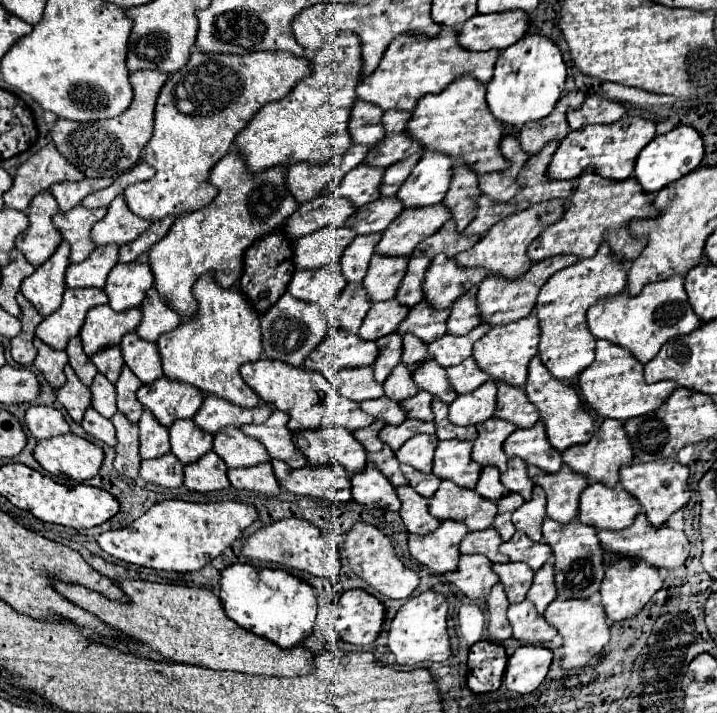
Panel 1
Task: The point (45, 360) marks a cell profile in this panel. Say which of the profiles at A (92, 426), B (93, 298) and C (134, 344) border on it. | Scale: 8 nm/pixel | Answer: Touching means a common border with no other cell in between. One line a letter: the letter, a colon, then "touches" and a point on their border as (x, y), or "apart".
A: apart
B: touches (48, 345)
C: apart

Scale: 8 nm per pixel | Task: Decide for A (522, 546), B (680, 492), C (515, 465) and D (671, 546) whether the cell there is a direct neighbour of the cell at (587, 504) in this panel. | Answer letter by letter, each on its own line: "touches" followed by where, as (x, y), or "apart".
A: apart
B: touches (631, 495)
C: apart
D: touches (623, 528)

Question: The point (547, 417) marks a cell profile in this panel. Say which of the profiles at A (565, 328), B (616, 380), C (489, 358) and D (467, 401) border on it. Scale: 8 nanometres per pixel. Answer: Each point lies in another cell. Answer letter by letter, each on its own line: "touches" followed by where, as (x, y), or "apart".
A: touches (549, 370)
B: touches (584, 403)
C: touches (527, 370)
D: apart

